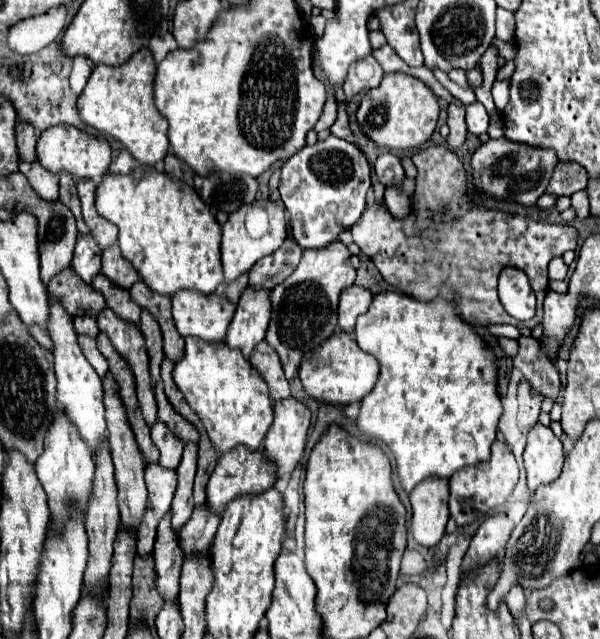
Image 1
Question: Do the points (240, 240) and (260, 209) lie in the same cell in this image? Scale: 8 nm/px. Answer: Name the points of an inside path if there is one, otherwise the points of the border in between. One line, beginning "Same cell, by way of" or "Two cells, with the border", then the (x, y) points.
Same cell, by way of (235, 233), (242, 213)

